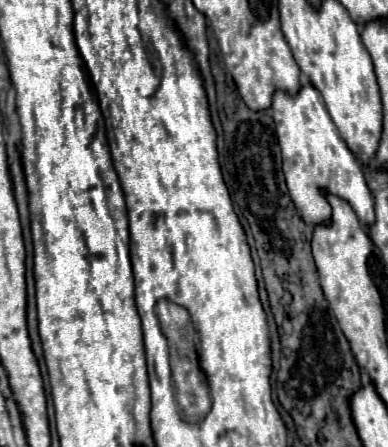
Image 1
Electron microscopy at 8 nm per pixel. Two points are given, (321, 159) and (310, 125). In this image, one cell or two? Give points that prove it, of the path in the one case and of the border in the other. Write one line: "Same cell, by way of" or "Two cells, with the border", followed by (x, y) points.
Same cell, by way of (320, 131)

